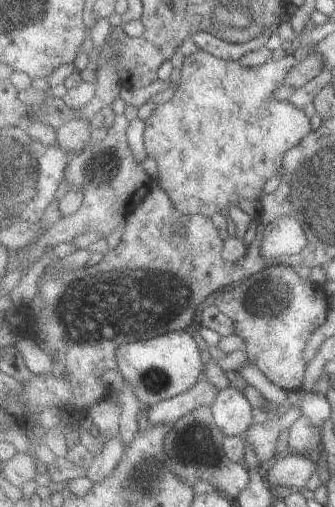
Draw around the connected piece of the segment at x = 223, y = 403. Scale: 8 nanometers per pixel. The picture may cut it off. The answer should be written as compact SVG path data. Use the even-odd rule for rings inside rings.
M233 385L220 392L212 406L217 426L229 437L243 436L255 426L253 404Z

